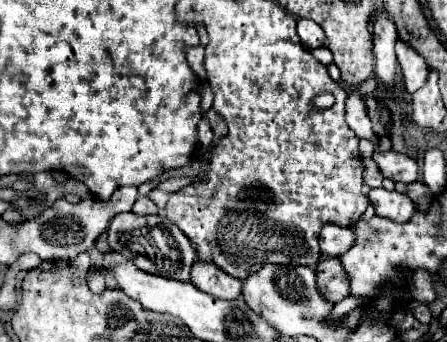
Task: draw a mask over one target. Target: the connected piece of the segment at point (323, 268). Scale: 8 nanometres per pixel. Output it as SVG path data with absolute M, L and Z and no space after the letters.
M321 258L315 268L315 278L319 294L331 304L343 300L349 292L347 274L343 272L339 258Z

